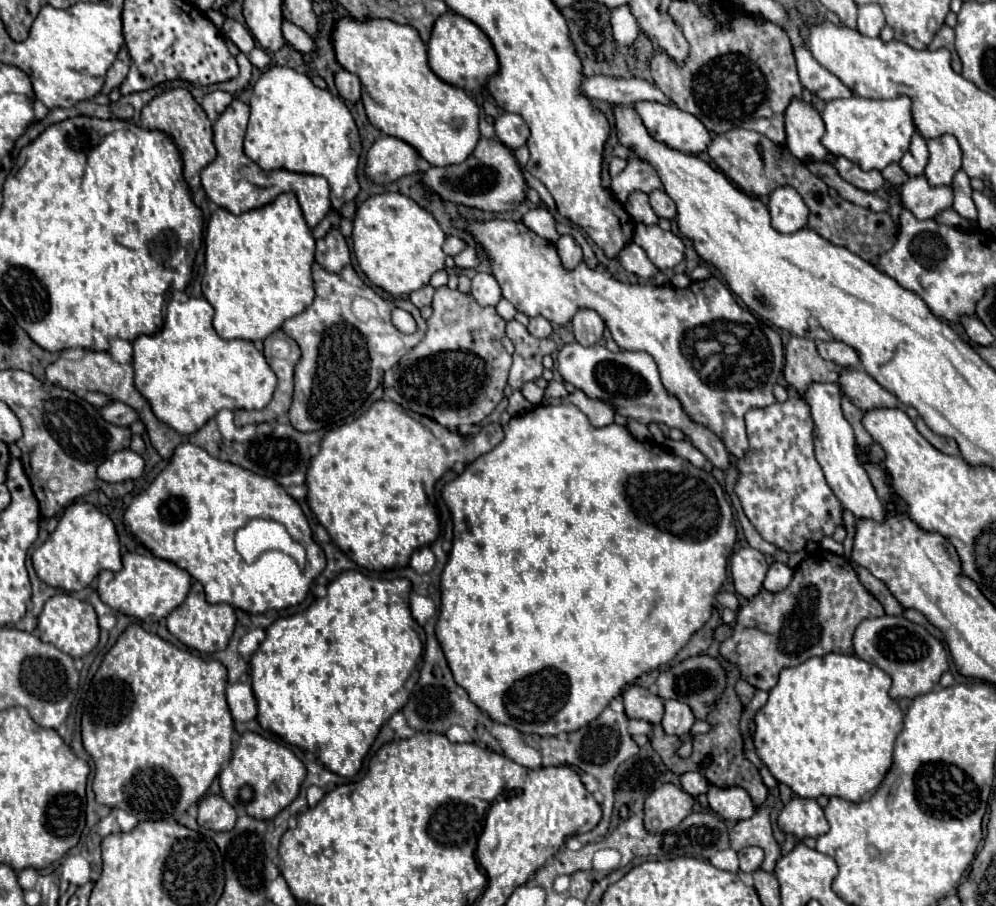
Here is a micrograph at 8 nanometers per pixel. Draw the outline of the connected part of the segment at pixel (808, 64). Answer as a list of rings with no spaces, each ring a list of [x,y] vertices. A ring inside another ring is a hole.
[[[790,26],[790,30],[786,30],[786,34],[790,36],[792,48],[794,48],[794,58],[798,64],[798,76],[804,88],[808,88],[812,94],[816,94],[822,100],[836,100],[836,98],[852,98],[854,92],[842,84],[842,80],[838,76],[834,76],[832,72],[828,72],[826,68],[822,68],[814,56],[810,54],[810,50],[806,50],[806,46],[802,46],[802,42],[798,42],[798,34],[794,34],[794,26]]]

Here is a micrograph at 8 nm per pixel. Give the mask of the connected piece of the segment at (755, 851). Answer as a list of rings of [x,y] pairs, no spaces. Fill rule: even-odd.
[[[742,848],[738,852],[738,860],[740,860],[742,872],[754,872],[760,868],[760,864],[764,860],[764,852],[760,848]]]

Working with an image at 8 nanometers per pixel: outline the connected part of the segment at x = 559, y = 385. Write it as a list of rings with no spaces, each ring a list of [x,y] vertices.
[[[551,380],[548,383],[547,388],[545,389],[545,397],[547,398],[565,398],[569,395],[567,390],[564,388],[564,384],[562,382],[557,382],[555,380]]]

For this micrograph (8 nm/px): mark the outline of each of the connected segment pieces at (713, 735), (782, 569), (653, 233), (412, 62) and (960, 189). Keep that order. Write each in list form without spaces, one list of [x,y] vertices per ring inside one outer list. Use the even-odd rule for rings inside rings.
[[[722,624],[722,626],[718,626],[716,628],[716,632],[714,632],[714,642],[712,642],[712,646],[706,650],[706,654],[710,654],[712,658],[718,658],[722,664],[724,664],[724,668],[728,670],[728,686],[726,686],[726,692],[724,692],[724,696],[716,702],[716,706],[714,706],[714,710],[708,714],[708,722],[712,724],[712,730],[708,732],[708,734],[696,734],[694,736],[694,740],[692,740],[692,754],[688,756],[688,758],[680,758],[676,752],[678,752],[678,748],[680,748],[680,738],[674,738],[674,736],[666,736],[666,734],[662,734],[662,728],[660,726],[656,726],[654,728],[654,734],[652,734],[652,738],[650,738],[650,742],[652,742],[652,748],[660,754],[660,758],[664,760],[664,764],[672,770],[672,772],[676,772],[676,774],[682,774],[682,772],[686,772],[686,770],[696,770],[696,772],[700,772],[710,784],[714,784],[714,786],[720,786],[720,788],[728,788],[728,786],[744,786],[744,788],[750,788],[750,796],[758,796],[758,798],[752,798],[754,802],[760,802],[760,800],[766,800],[766,786],[764,786],[764,782],[762,782],[762,778],[760,778],[760,774],[756,772],[756,768],[744,758],[744,750],[742,750],[742,736],[740,736],[740,728],[738,728],[738,722],[740,722],[740,716],[742,716],[742,704],[740,704],[740,700],[738,700],[738,696],[736,696],[736,692],[734,692],[734,684],[736,684],[736,680],[740,678],[740,670],[736,668],[736,666],[732,666],[732,664],[728,664],[722,656],[720,656],[720,652],[718,652],[718,648],[720,648],[720,644],[728,638],[732,634],[732,628],[728,626],[728,624]]]
[[[774,562],[766,574],[766,580],[764,580],[764,590],[768,592],[778,592],[778,590],[784,590],[788,584],[790,584],[790,578],[794,576],[794,570],[784,564],[784,562]]]
[[[638,224],[632,240],[646,252],[656,268],[674,268],[684,258],[684,242],[676,234],[664,232],[658,224]]]
[[[338,18],[332,30],[338,64],[362,82],[362,102],[374,128],[414,146],[432,166],[464,162],[480,140],[478,106],[464,90],[442,82],[426,62],[426,46],[412,26],[384,18]]]
[[[958,172],[954,176],[954,182],[952,182],[952,190],[954,190],[954,210],[964,216],[966,220],[976,220],[978,212],[976,212],[976,206],[974,206],[974,200],[972,200],[972,188],[970,188],[970,178],[966,172]]]

